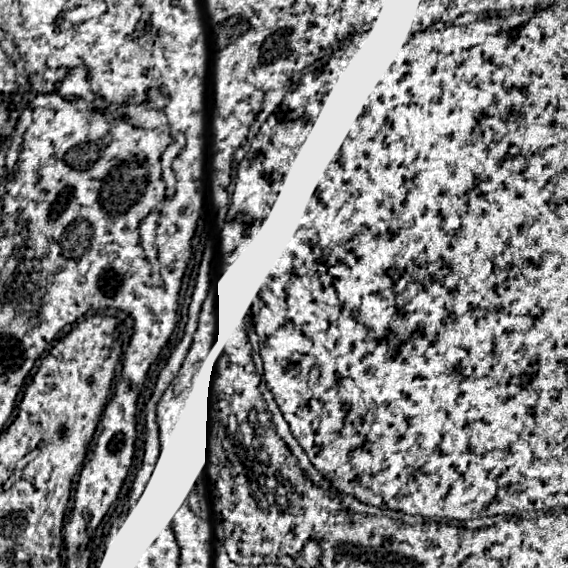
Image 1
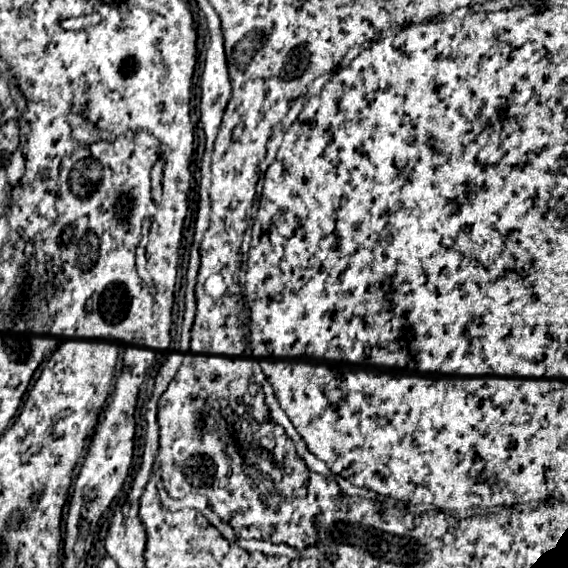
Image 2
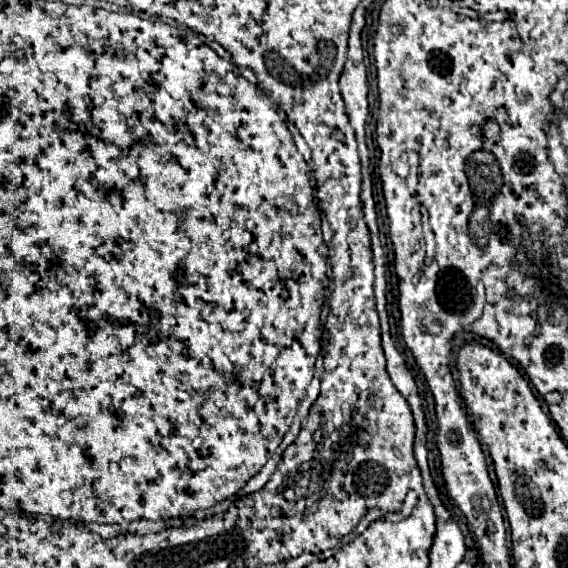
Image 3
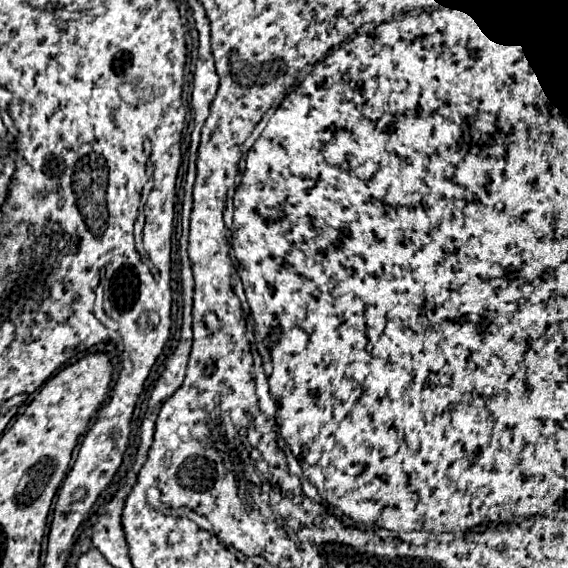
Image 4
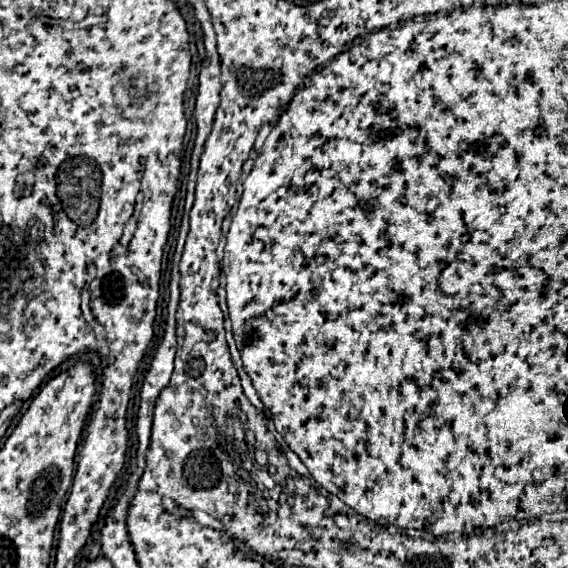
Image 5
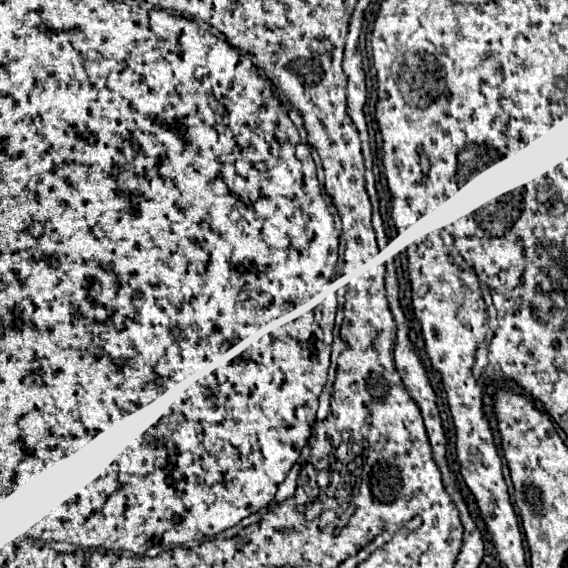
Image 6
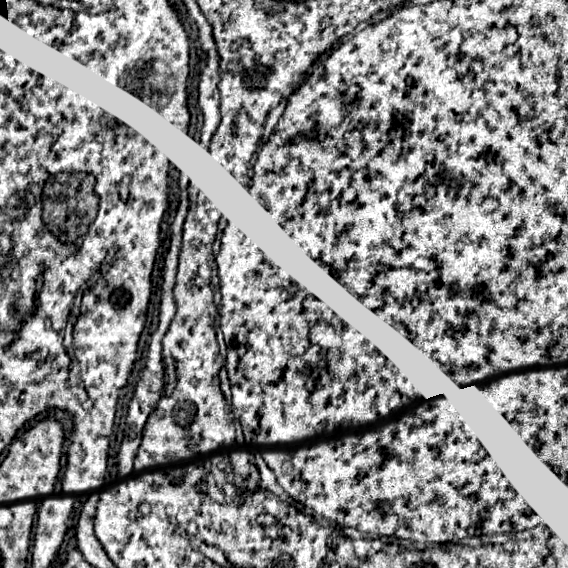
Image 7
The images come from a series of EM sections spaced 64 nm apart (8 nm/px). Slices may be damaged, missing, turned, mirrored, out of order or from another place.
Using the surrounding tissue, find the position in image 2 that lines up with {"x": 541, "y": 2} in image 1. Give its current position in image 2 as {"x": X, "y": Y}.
{"x": 536, "y": 1}

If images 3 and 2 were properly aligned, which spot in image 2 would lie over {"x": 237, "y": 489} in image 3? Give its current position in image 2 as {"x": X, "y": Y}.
{"x": 331, "y": 475}

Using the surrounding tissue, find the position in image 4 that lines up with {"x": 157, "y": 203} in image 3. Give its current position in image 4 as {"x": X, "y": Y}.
{"x": 415, "y": 205}

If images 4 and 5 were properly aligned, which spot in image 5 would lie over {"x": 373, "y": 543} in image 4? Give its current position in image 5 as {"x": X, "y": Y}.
{"x": 384, "y": 535}

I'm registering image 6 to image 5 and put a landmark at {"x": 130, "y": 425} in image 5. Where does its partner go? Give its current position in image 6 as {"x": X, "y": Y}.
{"x": 448, "y": 440}

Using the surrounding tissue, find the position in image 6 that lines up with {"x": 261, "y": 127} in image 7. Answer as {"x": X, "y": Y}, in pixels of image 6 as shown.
{"x": 309, "y": 124}

